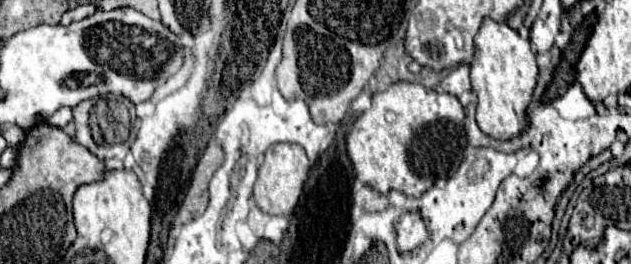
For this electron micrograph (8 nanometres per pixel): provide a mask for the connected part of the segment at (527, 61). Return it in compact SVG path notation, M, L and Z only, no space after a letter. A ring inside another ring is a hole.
M486 19L474 39L478 53L474 55L470 79L478 95L476 121L478 127L492 139L510 141L522 135L530 125L530 103L536 89L538 65L530 43L512 31L506 23Z

